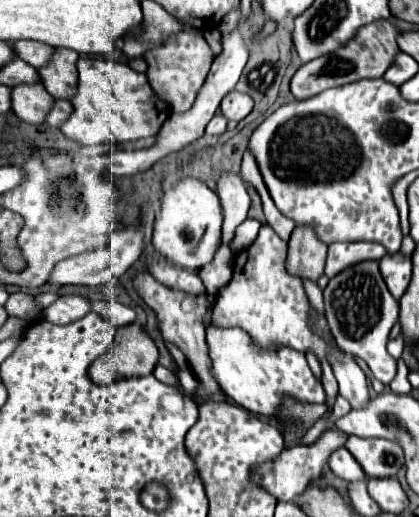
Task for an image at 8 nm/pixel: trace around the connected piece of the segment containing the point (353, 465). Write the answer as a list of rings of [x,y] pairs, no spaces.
[[[339,449],[339,453],[335,453],[335,457],[331,457],[329,467],[337,477],[341,477],[345,481],[367,481],[367,473],[361,469],[357,459],[347,449]]]

